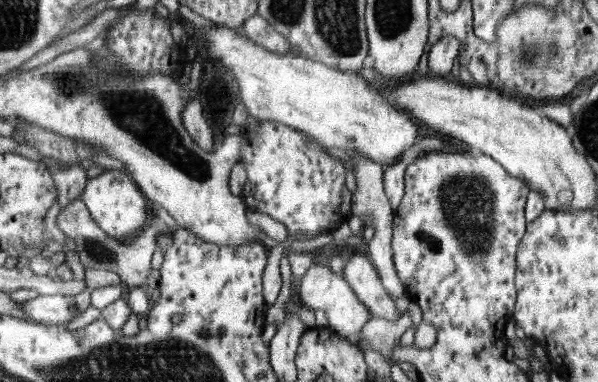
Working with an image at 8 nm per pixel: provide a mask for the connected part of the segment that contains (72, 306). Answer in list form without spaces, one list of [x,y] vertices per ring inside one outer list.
[[[89,289],[78,295],[41,293],[34,300],[20,303],[21,309],[36,322],[60,326],[82,314],[91,304]]]

